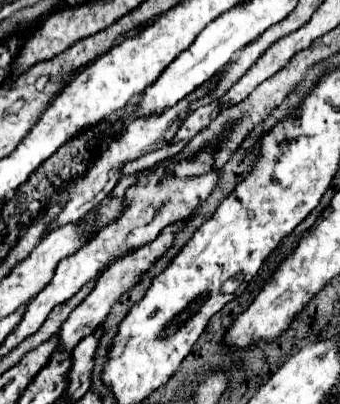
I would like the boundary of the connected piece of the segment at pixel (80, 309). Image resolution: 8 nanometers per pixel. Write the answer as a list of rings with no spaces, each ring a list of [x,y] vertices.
[[[178,225],[166,227],[150,245],[144,245],[142,249],[136,249],[134,253],[128,253],[126,257],[114,261],[114,265],[110,265],[110,269],[106,269],[106,271],[100,275],[100,279],[96,281],[96,285],[94,285],[94,289],[88,293],[88,297],[82,299],[82,301],[74,307],[74,311],[70,313],[70,317],[62,323],[60,333],[58,333],[60,341],[58,341],[58,349],[56,349],[56,351],[66,351],[66,353],[70,353],[70,349],[74,349],[74,345],[78,345],[78,341],[80,341],[82,337],[86,337],[86,335],[90,335],[90,333],[96,331],[96,327],[98,327],[98,325],[102,323],[102,319],[108,315],[108,311],[112,309],[112,305],[116,303],[116,299],[118,299],[122,293],[130,291],[130,289],[138,283],[138,279],[142,277],[142,271],[148,271],[148,267],[172,245],[172,235],[174,235],[176,227],[178,227]]]

